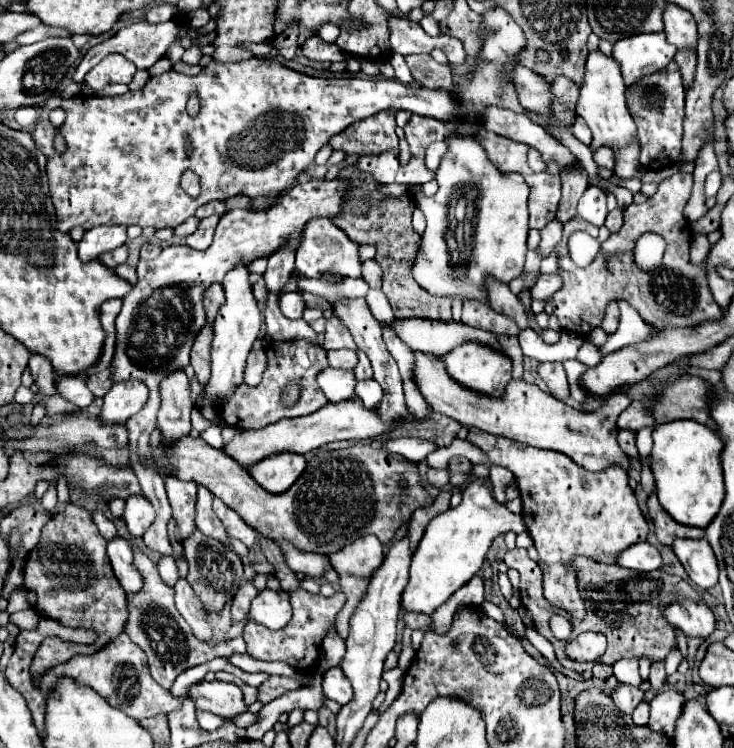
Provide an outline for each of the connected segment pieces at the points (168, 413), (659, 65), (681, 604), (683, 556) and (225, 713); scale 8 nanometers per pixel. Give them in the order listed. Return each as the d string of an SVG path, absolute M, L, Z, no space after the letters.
M183 369L169 373L161 381L161 407L157 415L157 425L163 431L163 441L173 441L191 431L191 409L193 409L189 379Z
M641 33L615 41L613 57L621 65L625 85L633 85L639 75L661 71L673 57L677 47L669 45L665 33Z
M677 601L665 609L665 619L679 627L685 637L707 639L715 631L715 617L703 601Z
M677 539L673 551L685 567L689 579L703 591L717 585L717 561L711 545L705 539Z
M203 681L189 689L189 697L195 701L197 709L209 711L223 719L235 719L237 715L247 711L243 691L233 683Z

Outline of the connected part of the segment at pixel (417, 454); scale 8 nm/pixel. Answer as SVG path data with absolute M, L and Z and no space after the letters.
M401 437L401 439L389 439L383 443L385 449L393 451L393 453L399 453L403 455L405 459L417 463L417 461L423 461L431 451L437 449L435 443L431 441L425 441L425 439L413 439L413 437Z

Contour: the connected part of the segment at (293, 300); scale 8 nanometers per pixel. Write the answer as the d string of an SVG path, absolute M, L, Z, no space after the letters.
M291 291L291 293L283 293L283 295L281 295L279 307L281 307L281 313L283 313L287 319L301 319L303 309L305 309L305 303L303 303L303 297L301 297L299 293Z

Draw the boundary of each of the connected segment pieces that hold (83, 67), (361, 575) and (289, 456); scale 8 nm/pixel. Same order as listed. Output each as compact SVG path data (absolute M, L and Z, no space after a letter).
M137 21L131 25L125 25L117 35L113 35L107 41L101 41L97 45L93 45L87 55L81 59L81 63L77 65L77 69L73 71L71 79L75 83L83 83L83 77L87 75L89 69L93 69L103 57L111 55L111 53L119 53L125 59L129 59L131 63L135 63L137 69L149 69L155 61L159 61L161 57L165 57L165 53L169 51L169 45L173 45L173 41L177 41L179 37L179 27L175 25L175 21L167 21L167 23L159 23L159 25L149 25L147 21Z
M367 535L363 539L353 541L351 545L343 547L341 551L329 555L329 559L331 559L333 569L339 575L341 591L347 595L347 603L337 615L337 633L339 633L341 639L345 639L347 633L349 633L349 619L351 619L353 611L357 609L357 601L361 601L361 597L365 597L365 589L369 585L369 577L373 575L373 571L377 571L377 565L381 565L381 561L383 561L383 545L379 543L379 539L375 535Z
M279 453L253 465L249 471L253 479L269 493L285 493L305 469L305 457L293 453Z

